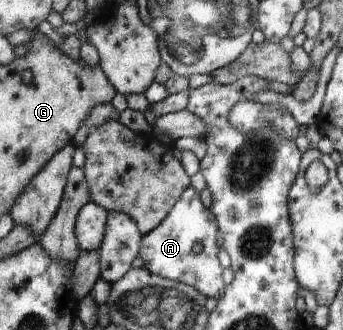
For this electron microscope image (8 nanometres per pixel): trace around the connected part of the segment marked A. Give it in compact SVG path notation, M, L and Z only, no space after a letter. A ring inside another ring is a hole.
M189 185L179 200L173 204L169 214L163 222L142 235L141 260L143 268L148 268L152 273L167 277L169 280L185 283L191 288L198 289L206 298L219 300L225 292L223 282L223 268L217 260L219 244L217 244L217 222L213 218L210 208L205 208L198 192ZM195 244L201 244L201 251L193 251Z

